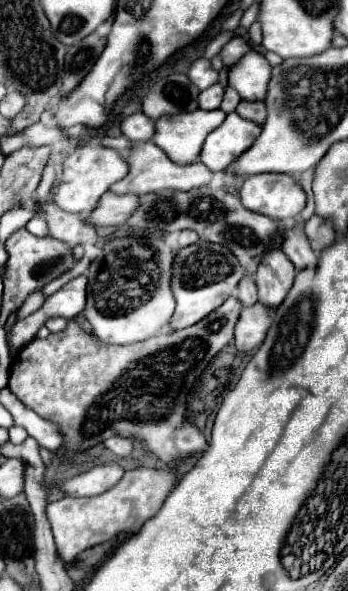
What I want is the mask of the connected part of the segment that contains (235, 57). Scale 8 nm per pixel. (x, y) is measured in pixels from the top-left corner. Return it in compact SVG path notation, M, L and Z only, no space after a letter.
M233 37L223 49L221 49L221 57L223 57L223 63L227 67L231 67L233 63L237 63L245 53L251 51L251 45L243 39L243 37Z

